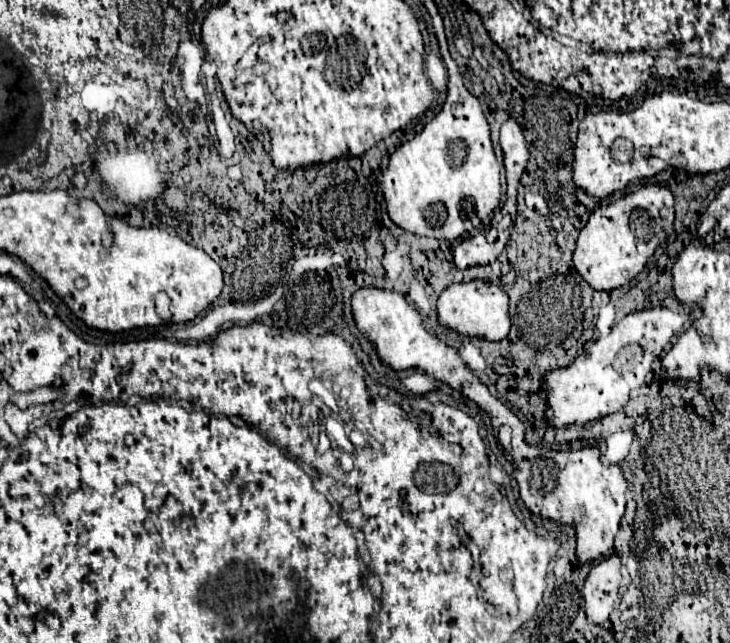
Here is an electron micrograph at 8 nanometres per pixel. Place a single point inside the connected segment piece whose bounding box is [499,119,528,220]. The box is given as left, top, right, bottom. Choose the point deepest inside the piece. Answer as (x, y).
(515, 150)

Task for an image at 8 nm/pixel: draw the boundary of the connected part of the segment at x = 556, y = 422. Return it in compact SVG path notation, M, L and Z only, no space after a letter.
M666 307L630 313L612 327L608 337L594 341L592 347L578 355L572 365L548 371L544 375L548 401L548 409L544 411L546 425L566 429L570 425L584 425L620 411L628 403L630 389L644 383L652 361L662 353L664 345L672 339L672 333L682 329L686 319L686 313L674 313Z

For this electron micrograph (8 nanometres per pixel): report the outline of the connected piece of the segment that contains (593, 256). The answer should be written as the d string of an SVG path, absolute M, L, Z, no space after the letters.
M660 183L642 185L616 203L594 209L588 223L582 227L574 249L574 267L582 279L600 291L628 285L644 269L656 247L668 237L666 231L656 231L660 209L674 211L672 191Z

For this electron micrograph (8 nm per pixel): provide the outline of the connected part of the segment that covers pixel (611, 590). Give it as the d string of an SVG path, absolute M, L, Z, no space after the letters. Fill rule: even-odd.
M612 555L610 559L604 559L590 569L582 589L586 617L590 623L600 625L608 619L618 599L618 583L620 583L618 555Z

